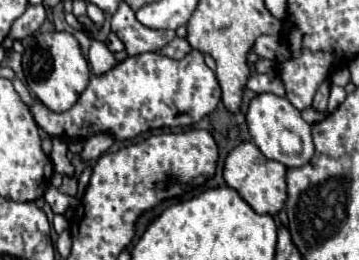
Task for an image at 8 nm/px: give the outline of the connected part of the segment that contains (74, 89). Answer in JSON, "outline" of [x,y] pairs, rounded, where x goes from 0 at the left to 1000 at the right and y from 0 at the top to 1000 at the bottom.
{"outline":[[[106,127],[106,135],[95,135],[72,165],[61,258],[72,281],[78,335],[150,435],[189,427],[217,388],[217,365],[228,365],[228,350],[245,335],[251,288],[256,288],[245,265],[240,219],[223,204],[217,158],[195,127]]]}

